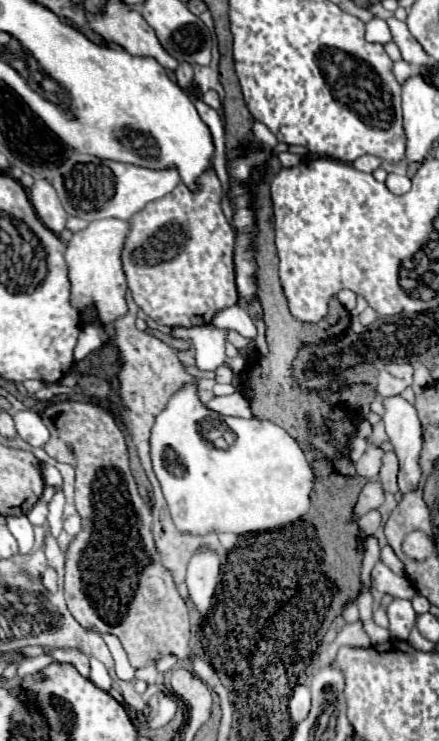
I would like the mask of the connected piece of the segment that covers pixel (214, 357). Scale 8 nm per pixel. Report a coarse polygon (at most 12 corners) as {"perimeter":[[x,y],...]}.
{"perimeter":[[206,324],[172,328],[172,336],[194,344],[196,366],[212,372],[222,364],[242,370],[226,358],[226,330]]}

